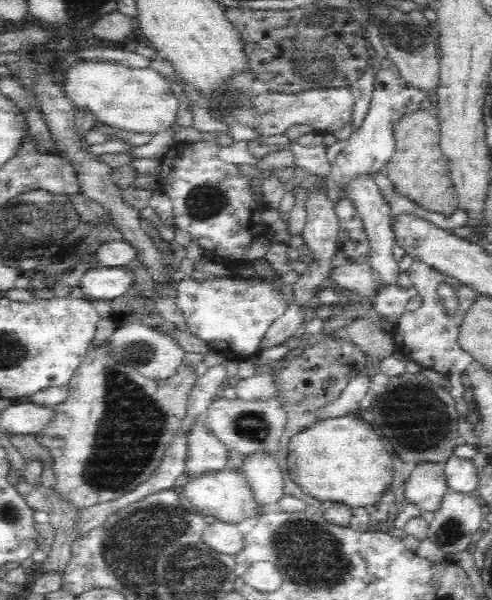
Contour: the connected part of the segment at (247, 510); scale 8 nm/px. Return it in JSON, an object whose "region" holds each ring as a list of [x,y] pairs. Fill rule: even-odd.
{"region":[[[227,467],[224,471],[189,478],[184,485],[184,494],[202,516],[211,515],[216,521],[223,523],[238,524],[245,519],[258,518],[265,509],[261,504],[257,504],[242,471],[231,471]]]}

